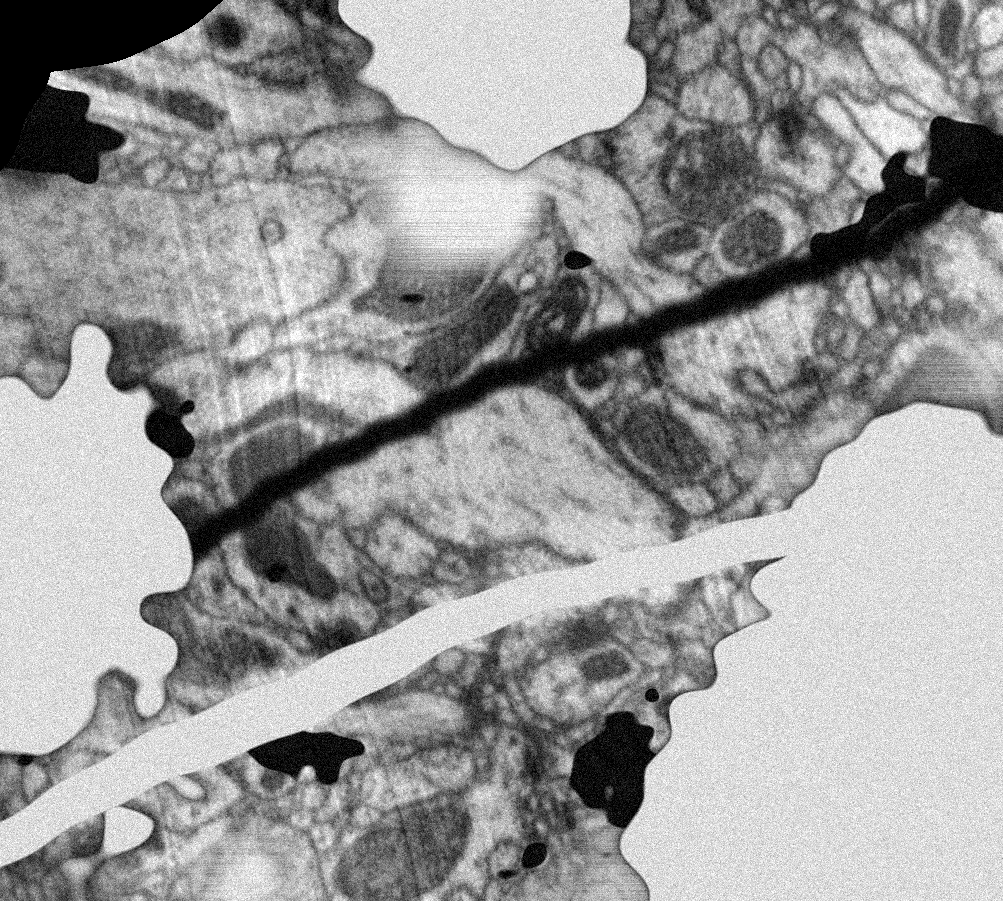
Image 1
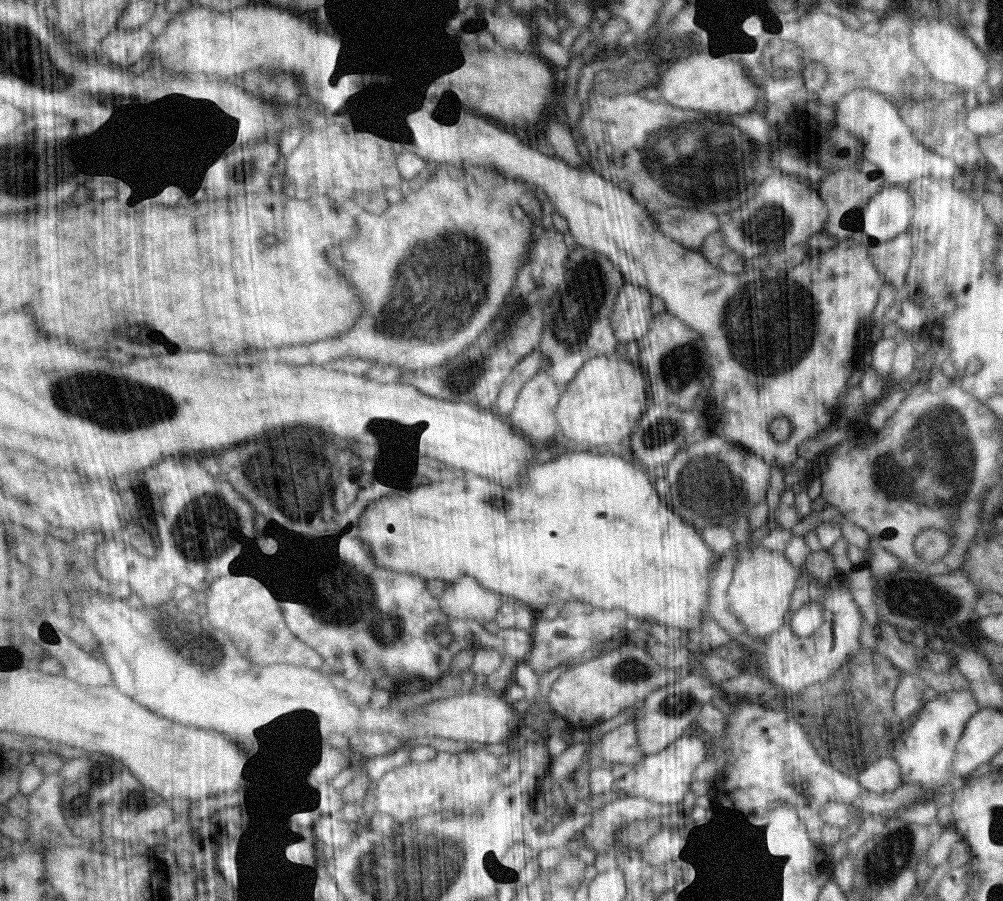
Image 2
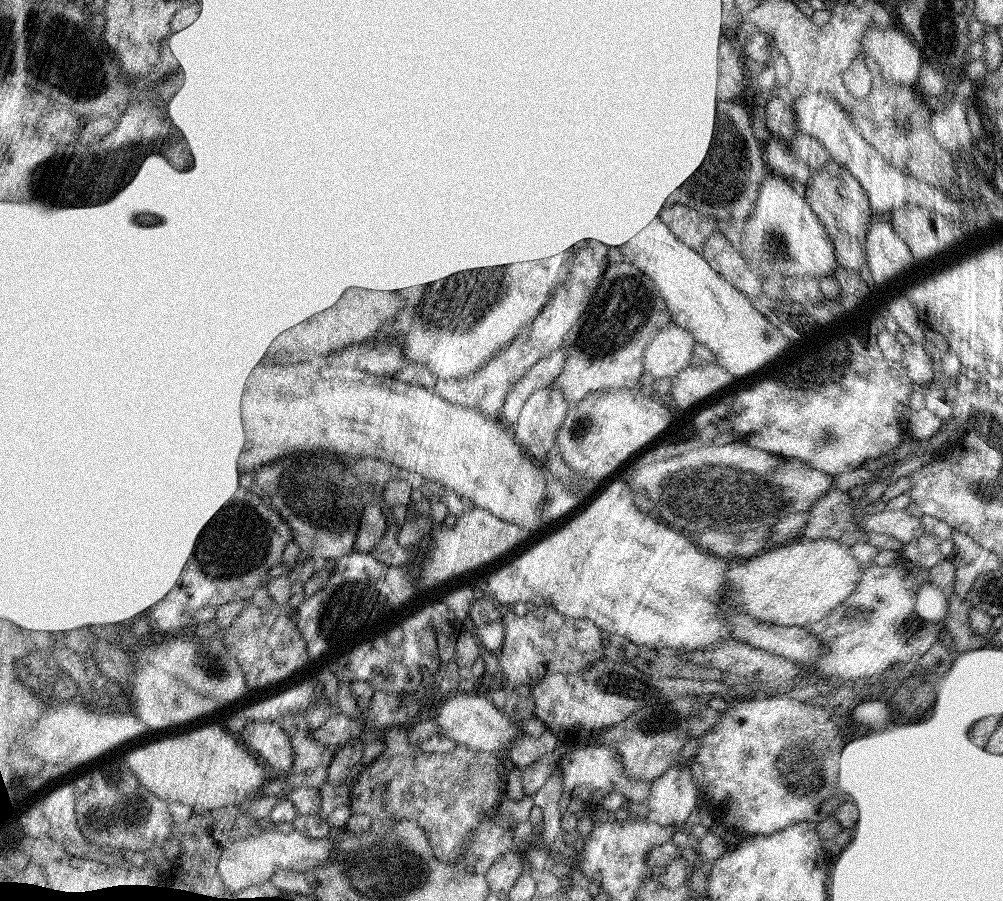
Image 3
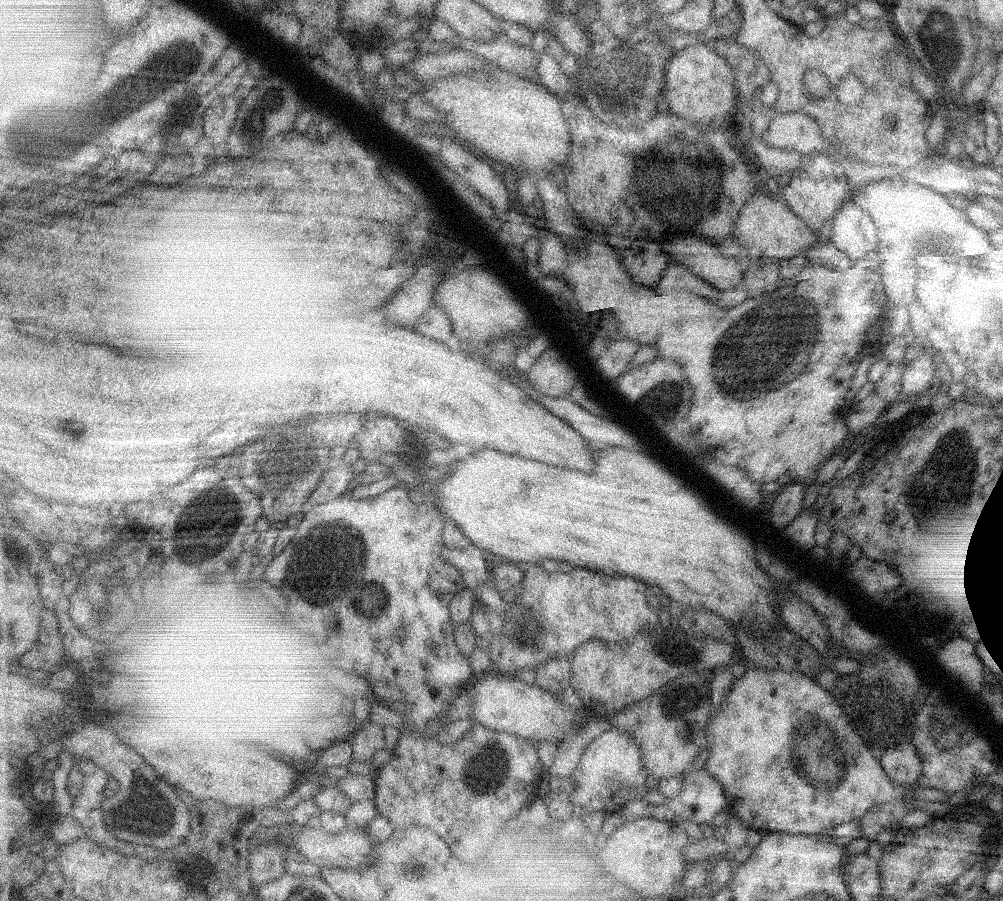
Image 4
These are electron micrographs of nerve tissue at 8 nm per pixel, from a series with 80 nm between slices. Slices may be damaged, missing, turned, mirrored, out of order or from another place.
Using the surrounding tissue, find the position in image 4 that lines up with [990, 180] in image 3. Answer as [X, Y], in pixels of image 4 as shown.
[968, 158]

